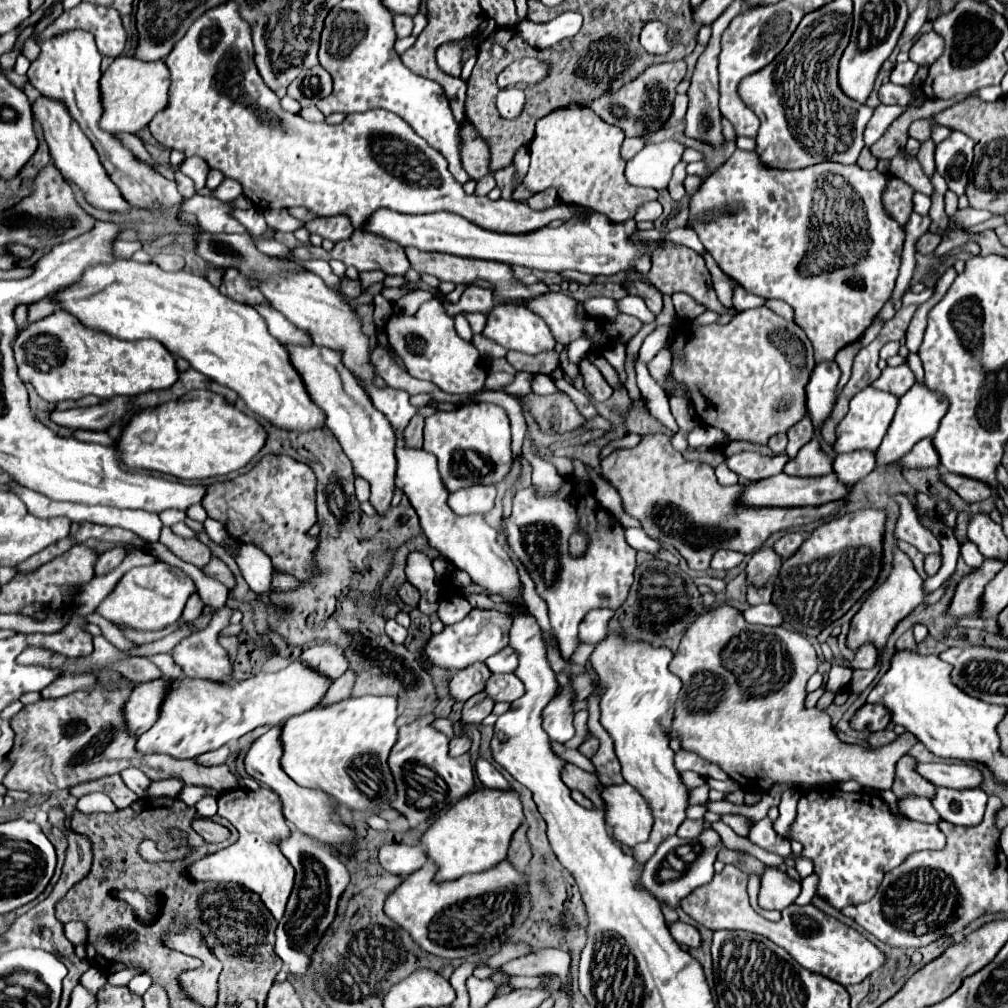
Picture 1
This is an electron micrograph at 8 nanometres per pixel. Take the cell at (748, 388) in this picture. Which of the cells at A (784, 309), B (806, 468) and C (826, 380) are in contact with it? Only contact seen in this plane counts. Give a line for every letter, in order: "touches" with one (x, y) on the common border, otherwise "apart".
A: touches (779, 315)
B: apart
C: touches (805, 386)

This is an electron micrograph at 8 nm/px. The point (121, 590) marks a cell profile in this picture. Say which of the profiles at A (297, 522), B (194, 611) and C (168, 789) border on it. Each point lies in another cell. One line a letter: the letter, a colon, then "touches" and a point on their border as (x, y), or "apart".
A: apart
B: touches (184, 604)
C: apart

